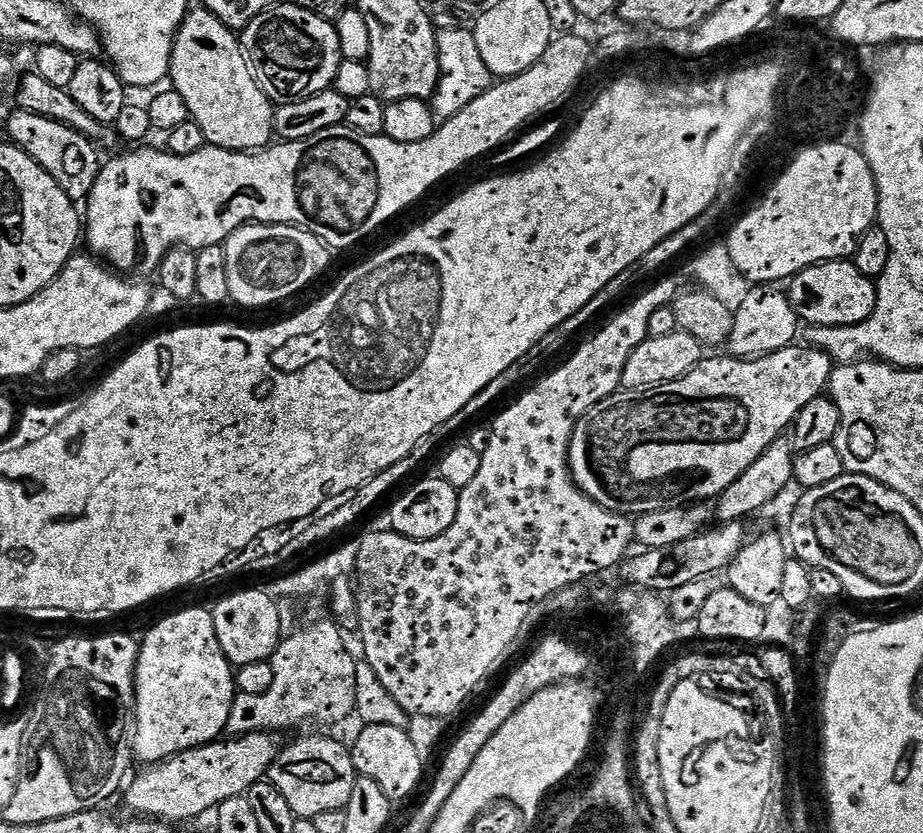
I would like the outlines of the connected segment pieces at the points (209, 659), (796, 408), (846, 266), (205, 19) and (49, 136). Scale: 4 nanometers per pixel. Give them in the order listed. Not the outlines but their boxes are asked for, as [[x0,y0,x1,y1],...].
[[132,608,274,766],[568,347,833,518],[786,260,876,328],[170,6,274,152],[7,110,102,202]]

